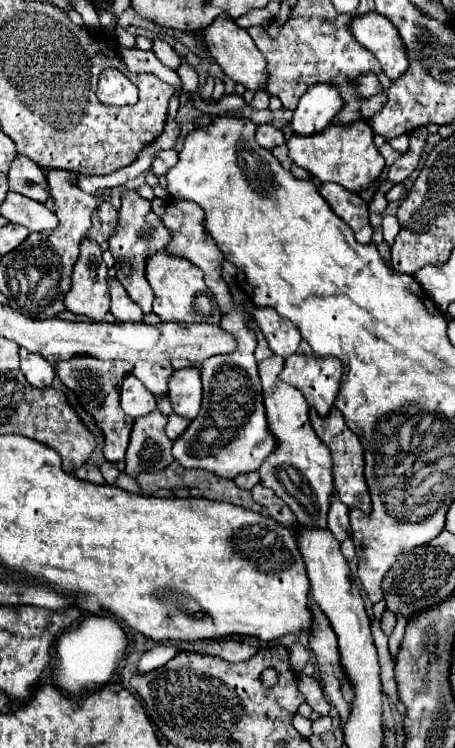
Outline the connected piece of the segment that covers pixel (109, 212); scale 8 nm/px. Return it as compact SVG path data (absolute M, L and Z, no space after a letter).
M106 199L106 201L102 201L100 203L100 207L98 207L98 215L100 215L100 219L104 221L104 223L116 223L118 221L118 211L114 209L114 205Z

